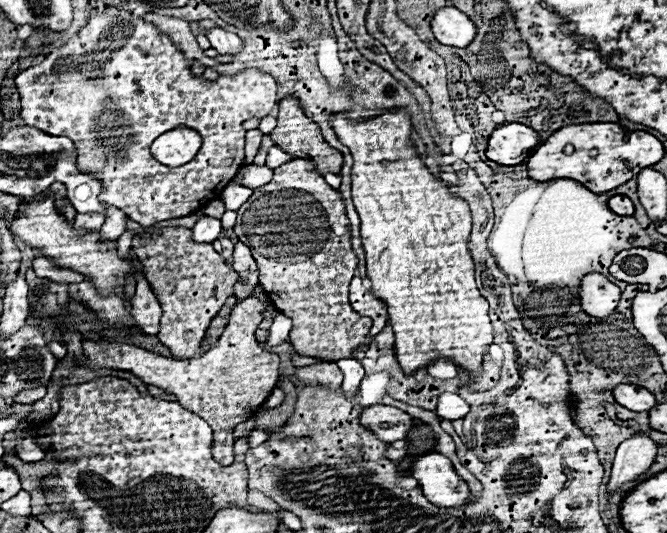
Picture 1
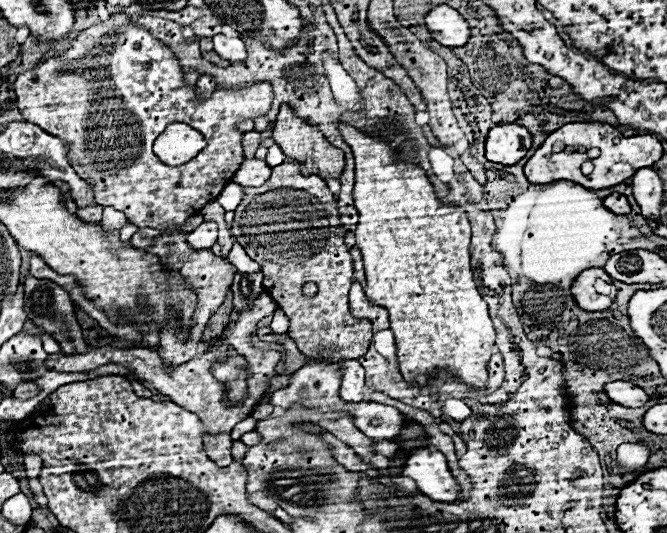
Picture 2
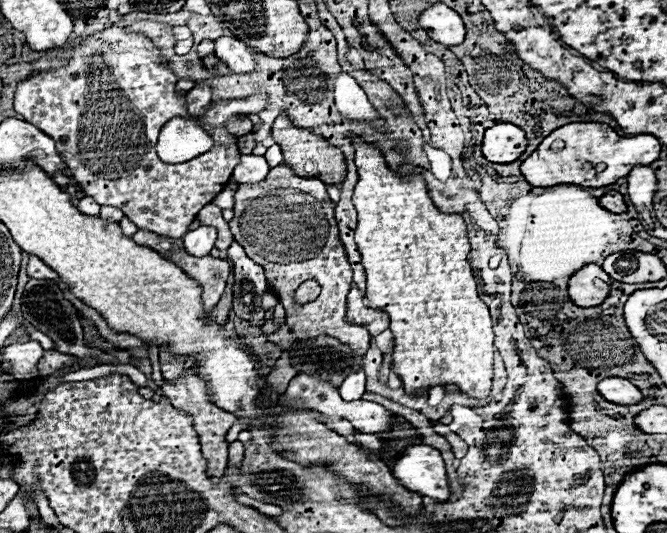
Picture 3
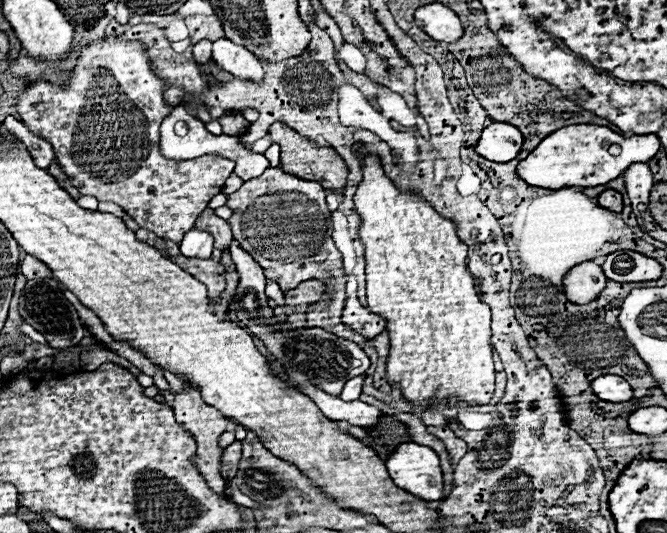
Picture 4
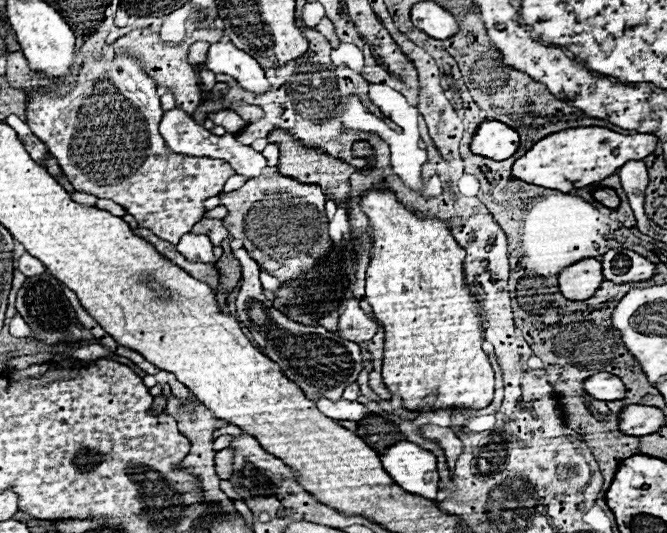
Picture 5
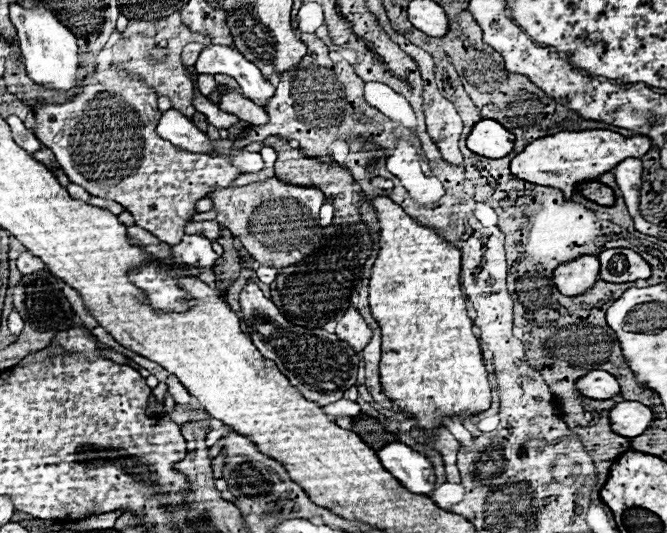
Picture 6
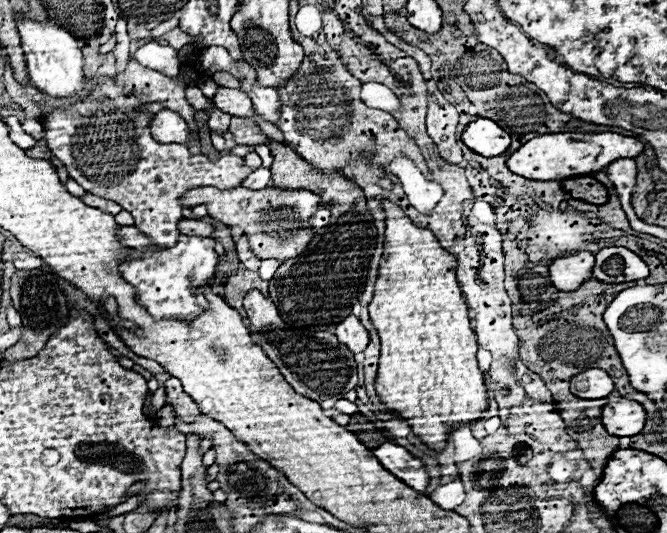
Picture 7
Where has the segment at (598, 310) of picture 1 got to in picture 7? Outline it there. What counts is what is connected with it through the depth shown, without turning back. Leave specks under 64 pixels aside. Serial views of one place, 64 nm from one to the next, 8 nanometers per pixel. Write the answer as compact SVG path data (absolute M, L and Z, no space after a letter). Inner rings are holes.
M576 252L570 256L560 256L550 266L550 280L562 292L574 292L584 282L592 280L594 270L594 254L590 252Z

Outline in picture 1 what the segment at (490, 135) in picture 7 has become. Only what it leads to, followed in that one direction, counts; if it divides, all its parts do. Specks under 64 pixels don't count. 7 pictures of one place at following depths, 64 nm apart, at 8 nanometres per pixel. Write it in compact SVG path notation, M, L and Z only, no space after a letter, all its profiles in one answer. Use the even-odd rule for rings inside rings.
M510 122L510 124L498 126L492 132L486 158L502 166L518 166L538 146L540 146L540 136L534 128L524 126L520 122Z

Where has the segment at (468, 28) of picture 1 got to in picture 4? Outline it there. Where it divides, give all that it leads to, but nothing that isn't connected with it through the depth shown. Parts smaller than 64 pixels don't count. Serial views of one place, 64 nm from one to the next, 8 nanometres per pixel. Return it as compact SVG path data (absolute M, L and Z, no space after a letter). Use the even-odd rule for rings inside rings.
M438 2L426 4L426 8L418 8L414 20L436 42L456 42L464 32L460 18L450 8Z

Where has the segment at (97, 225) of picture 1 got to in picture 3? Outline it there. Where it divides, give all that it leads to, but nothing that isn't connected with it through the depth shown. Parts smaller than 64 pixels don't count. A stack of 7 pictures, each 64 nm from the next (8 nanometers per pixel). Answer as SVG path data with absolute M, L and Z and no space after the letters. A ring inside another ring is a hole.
M84 196L84 198L80 200L80 204L78 204L78 210L80 210L82 214L86 214L86 216L98 216L98 214L100 214L100 204L96 204L94 198Z

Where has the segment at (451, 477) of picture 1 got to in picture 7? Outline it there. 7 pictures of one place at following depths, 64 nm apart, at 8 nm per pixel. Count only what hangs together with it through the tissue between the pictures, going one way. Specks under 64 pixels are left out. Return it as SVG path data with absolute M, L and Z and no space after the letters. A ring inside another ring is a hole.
M384 442L372 450L372 456L376 456L390 474L394 474L398 480L402 480L416 492L424 492L428 488L430 476L424 470L424 462L412 456L404 446Z

